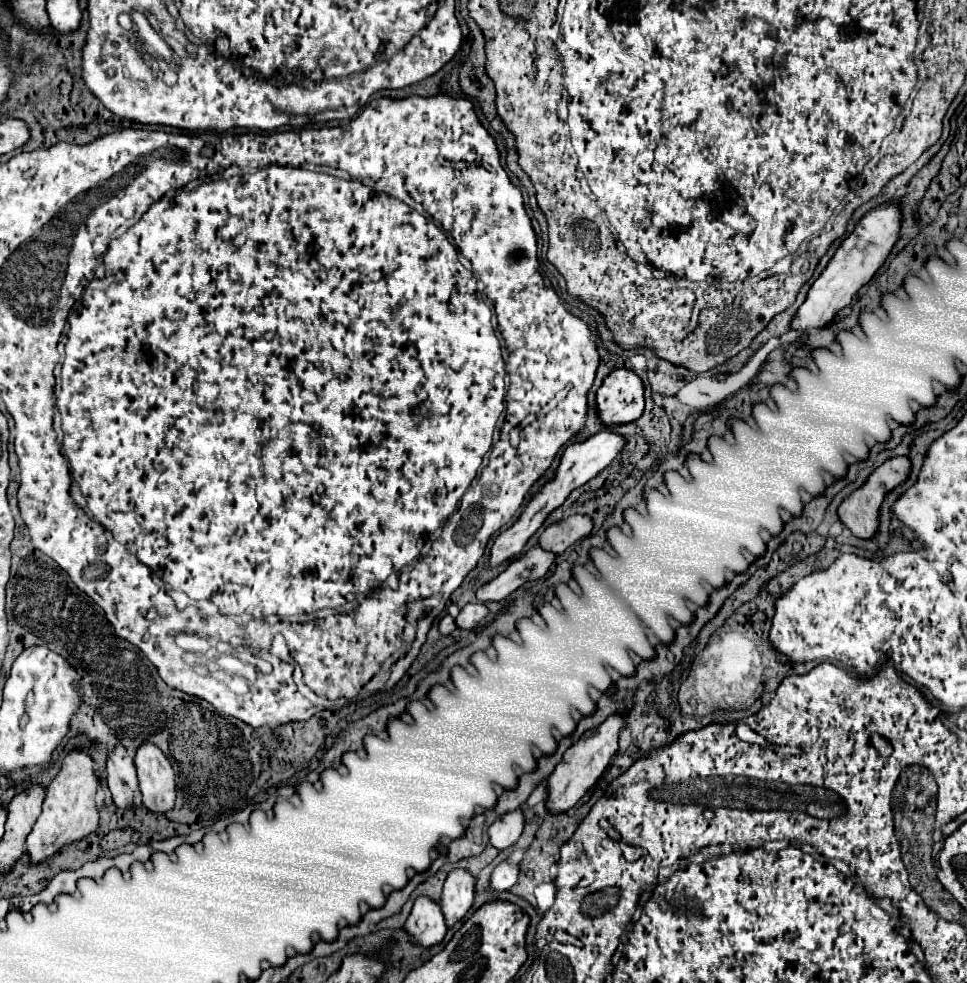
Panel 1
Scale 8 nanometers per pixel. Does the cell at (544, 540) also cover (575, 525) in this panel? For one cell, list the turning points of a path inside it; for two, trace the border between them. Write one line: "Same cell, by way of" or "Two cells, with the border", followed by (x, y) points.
Same cell, by way of (560, 536)

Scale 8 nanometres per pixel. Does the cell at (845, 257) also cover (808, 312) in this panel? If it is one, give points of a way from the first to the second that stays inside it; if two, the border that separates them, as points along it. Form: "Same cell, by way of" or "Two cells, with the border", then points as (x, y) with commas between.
Same cell, by way of (835, 286)

